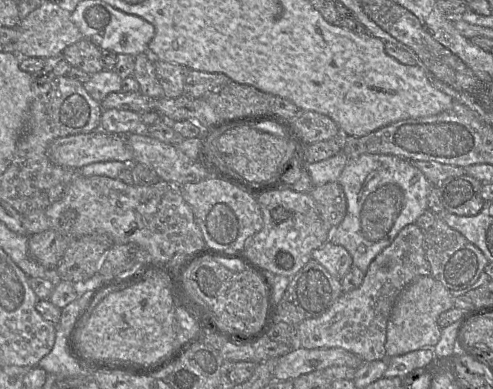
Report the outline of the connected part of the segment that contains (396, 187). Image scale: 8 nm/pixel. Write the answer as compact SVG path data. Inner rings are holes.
M389 154L349 157L338 182L346 197L347 210L329 241L343 246L350 253L353 265L364 273L399 231L406 225L415 223L428 209L428 194L433 186L409 160Z

